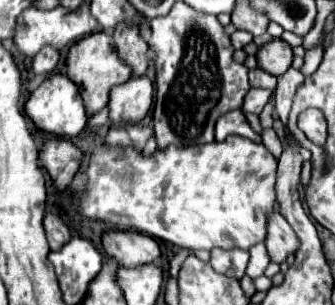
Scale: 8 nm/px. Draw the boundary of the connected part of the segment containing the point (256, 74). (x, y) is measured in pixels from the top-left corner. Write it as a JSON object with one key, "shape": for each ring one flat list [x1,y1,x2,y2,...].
{"shape":[[255,68,249,72,249,82,253,88,267,88,267,90,275,90,277,86,277,78,267,74,267,72,261,72,261,68]]}

